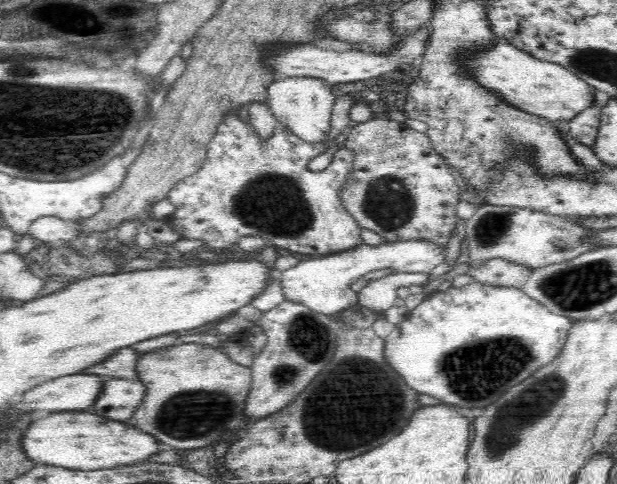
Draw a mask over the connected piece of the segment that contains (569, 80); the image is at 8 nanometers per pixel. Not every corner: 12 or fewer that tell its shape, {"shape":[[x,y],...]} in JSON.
{"shape":[[502,39],[461,56],[484,89],[568,122],[597,89]]}

